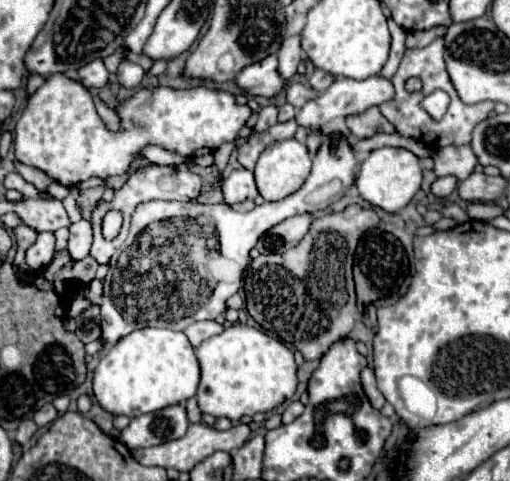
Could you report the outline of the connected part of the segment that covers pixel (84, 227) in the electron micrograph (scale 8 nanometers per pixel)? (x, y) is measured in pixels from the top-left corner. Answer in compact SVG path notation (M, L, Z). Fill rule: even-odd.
M80 220L70 226L70 238L68 238L68 254L72 260L82 260L88 256L92 244L92 226L88 220Z

